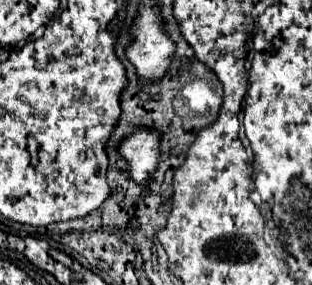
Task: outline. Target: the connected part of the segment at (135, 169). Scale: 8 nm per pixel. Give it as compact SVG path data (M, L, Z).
M135 131L121 143L119 153L129 161L131 179L139 185L147 185L159 161L159 135L153 131Z

